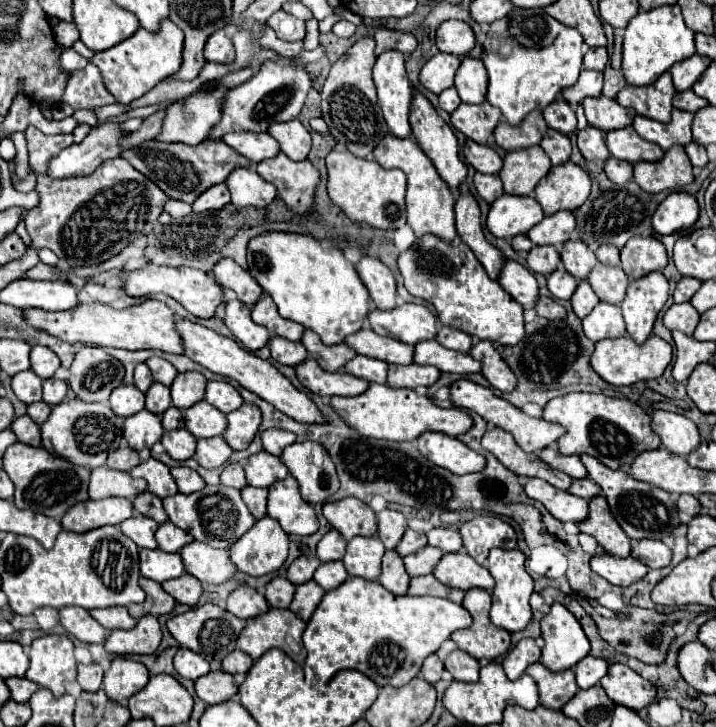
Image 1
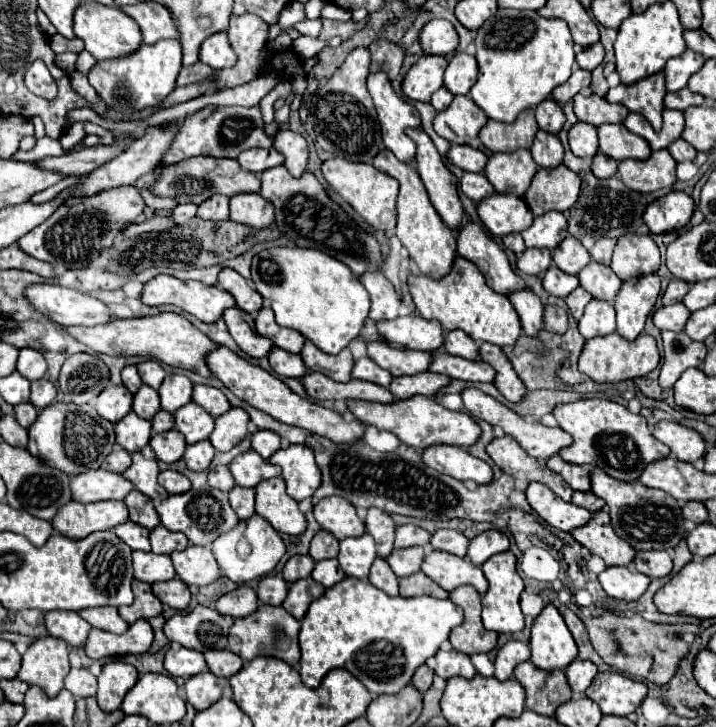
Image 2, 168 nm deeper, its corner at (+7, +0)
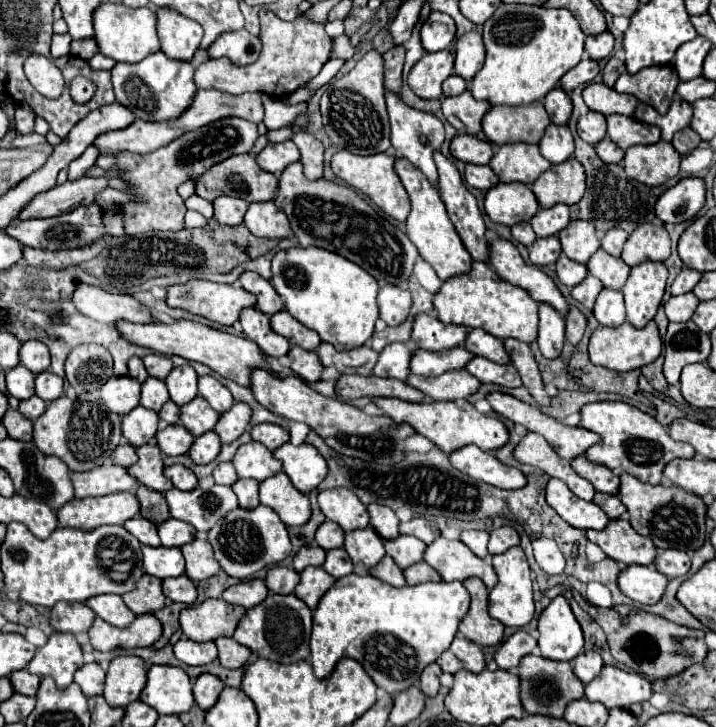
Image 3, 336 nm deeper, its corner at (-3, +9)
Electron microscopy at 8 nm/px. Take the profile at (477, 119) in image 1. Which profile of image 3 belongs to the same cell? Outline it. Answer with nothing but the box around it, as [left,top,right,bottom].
[443,90,491,134]

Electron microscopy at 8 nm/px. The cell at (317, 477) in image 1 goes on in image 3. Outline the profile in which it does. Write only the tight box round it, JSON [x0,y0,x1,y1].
[273,442,327,494]

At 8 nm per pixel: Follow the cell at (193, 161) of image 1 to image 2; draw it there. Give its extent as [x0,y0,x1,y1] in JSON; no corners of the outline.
[157,157,261,205]

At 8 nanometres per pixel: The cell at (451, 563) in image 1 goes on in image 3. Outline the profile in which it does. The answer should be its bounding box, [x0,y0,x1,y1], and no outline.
[425,536,497,590]

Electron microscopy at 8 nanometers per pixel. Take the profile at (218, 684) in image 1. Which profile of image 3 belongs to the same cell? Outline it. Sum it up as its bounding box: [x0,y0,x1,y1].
[193,672,225,710]

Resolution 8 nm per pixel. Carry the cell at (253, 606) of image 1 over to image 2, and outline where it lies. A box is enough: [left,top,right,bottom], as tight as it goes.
[217,587,259,617]

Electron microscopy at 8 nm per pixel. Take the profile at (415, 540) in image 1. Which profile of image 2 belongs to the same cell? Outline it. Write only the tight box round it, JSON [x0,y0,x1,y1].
[395,525,431,549]

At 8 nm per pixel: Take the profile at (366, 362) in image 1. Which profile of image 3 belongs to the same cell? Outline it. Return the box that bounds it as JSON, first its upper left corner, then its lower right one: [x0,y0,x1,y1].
[373,344,411,380]

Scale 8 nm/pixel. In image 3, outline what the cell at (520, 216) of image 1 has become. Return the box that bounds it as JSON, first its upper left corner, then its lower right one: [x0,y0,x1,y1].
[485,182,539,226]

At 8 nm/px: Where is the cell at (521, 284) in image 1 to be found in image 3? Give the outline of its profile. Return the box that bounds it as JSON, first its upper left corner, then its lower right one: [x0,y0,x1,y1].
[537,304,565,358]

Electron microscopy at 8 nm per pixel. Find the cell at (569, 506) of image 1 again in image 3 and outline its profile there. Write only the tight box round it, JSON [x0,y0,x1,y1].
[545,478,609,530]

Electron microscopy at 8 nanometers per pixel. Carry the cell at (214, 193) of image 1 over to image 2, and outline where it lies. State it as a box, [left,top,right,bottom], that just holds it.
[197,195,229,221]

